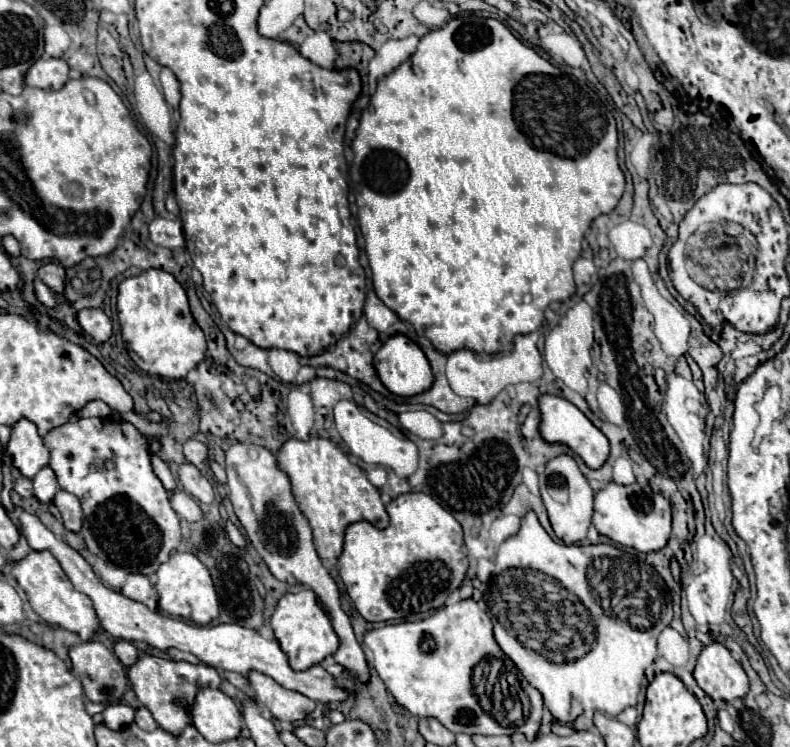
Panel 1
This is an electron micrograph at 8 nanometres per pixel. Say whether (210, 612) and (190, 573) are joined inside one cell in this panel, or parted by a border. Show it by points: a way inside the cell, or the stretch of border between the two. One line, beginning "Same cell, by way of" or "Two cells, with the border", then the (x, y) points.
Same cell, by way of (200, 592)

